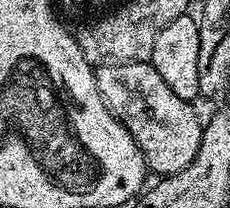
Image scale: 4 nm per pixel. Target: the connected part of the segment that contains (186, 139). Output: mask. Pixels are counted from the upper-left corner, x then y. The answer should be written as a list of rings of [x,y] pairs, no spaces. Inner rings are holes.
[[[109,61],[97,66],[95,72],[102,101],[110,109],[112,116],[130,133],[130,137],[134,137],[153,176],[173,175],[191,165],[204,136],[202,115],[200,119],[189,100],[178,97],[178,93],[171,91],[170,85],[166,85],[166,81],[158,77],[151,62]]]

